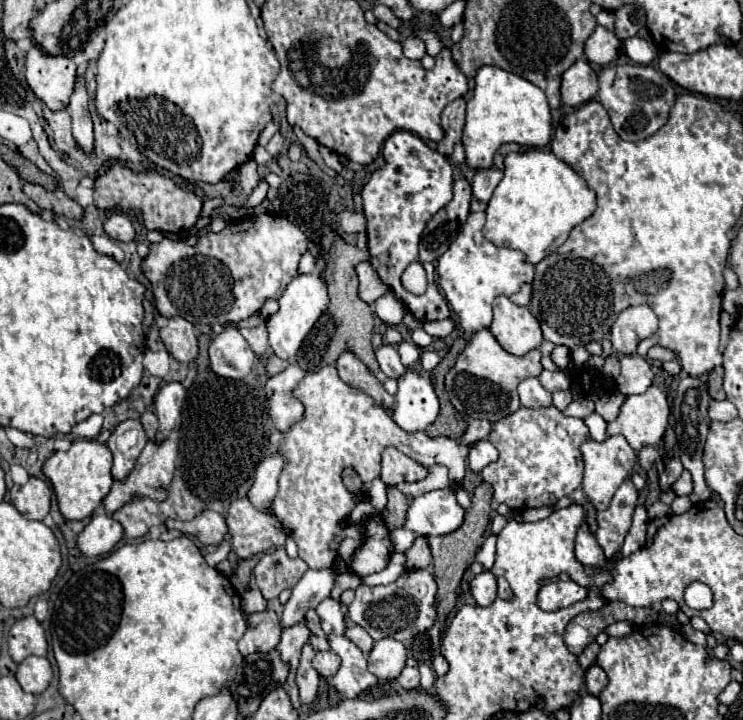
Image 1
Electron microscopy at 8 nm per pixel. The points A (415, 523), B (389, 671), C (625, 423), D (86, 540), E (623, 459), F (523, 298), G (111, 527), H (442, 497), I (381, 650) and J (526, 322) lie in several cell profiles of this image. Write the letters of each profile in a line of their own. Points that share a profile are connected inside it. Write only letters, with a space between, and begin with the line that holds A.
A H
B I
C
D G
E
F
J

